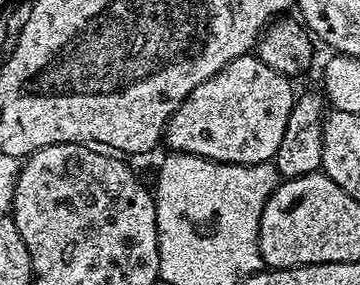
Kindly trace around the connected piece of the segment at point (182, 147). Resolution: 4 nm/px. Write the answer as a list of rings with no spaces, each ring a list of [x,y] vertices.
[[[249,52],[230,60],[230,64],[226,64],[217,74],[210,76],[210,80],[198,84],[198,88],[194,88],[194,92],[190,92],[190,96],[186,96],[186,100],[182,100],[182,104],[173,112],[172,119],[164,127],[163,145],[165,147],[168,145],[169,151],[178,154],[193,154],[211,162],[229,162],[239,166],[253,166],[263,162],[272,162],[278,152],[278,144],[282,144],[282,135],[286,133],[286,120],[290,120],[290,112],[292,111],[294,93],[292,94],[292,86],[288,82],[291,81],[285,75],[274,72],[274,68],[270,68],[270,64],[262,64],[262,60],[257,58],[255,53]]]

